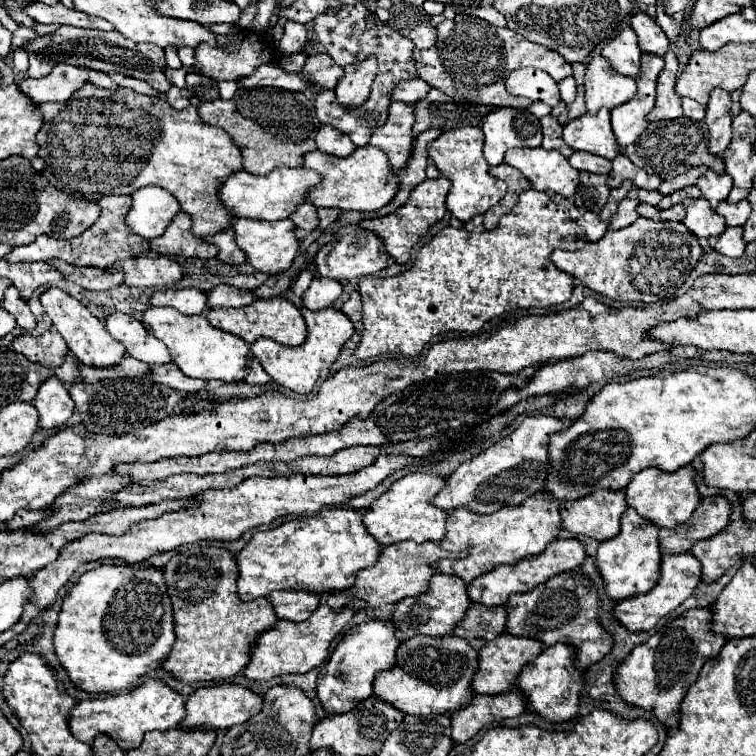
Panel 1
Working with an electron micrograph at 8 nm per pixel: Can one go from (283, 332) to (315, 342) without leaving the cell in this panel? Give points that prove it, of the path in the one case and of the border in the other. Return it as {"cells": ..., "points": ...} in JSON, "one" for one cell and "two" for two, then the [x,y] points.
{"cells":"two","points":[[250,344],[258,339],[268,338],[282,345],[292,347],[302,345],[307,337],[307,325],[302,317],[298,303]]}

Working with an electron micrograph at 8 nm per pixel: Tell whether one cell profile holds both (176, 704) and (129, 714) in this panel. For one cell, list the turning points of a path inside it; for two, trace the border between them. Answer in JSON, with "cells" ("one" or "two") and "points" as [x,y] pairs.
{"cells":"one","points":[[167,723]]}

